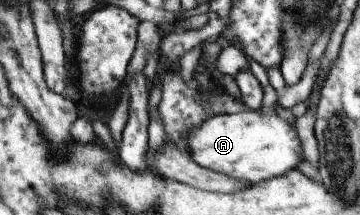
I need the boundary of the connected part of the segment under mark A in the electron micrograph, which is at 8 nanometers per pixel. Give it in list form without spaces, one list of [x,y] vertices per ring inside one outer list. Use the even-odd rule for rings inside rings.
[[[248,109],[239,114],[218,114],[191,129],[185,137],[191,158],[200,166],[251,184],[284,175],[302,161],[302,141],[296,127],[282,117],[264,117]]]

